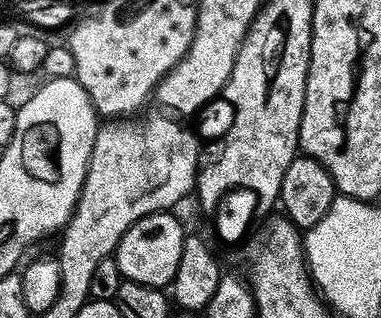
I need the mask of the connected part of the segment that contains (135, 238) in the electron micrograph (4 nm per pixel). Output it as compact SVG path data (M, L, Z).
M174 212L154 213L141 219L131 230L121 239L120 245L114 253L114 259L117 267L121 267L121 275L124 281L141 283L144 287L153 287L154 289L170 290L171 284L177 279L177 271L181 271L181 255L185 252L185 243L188 234L183 233L183 225L175 218Z

